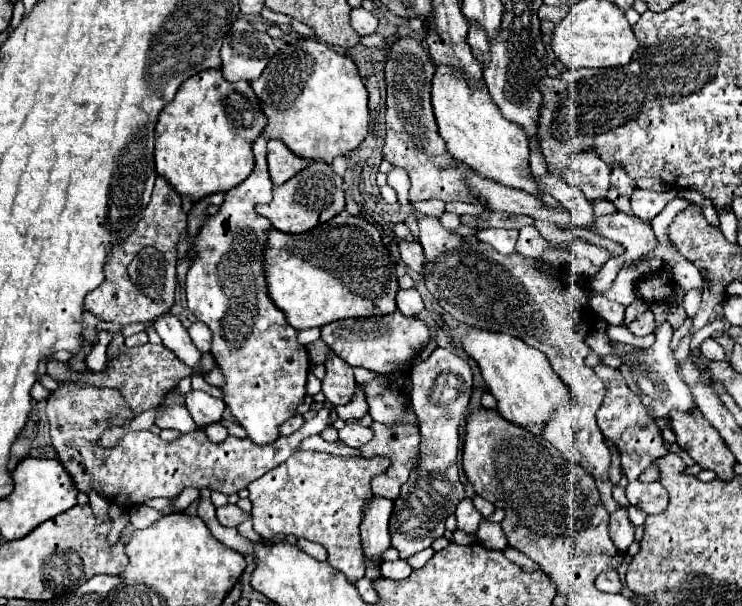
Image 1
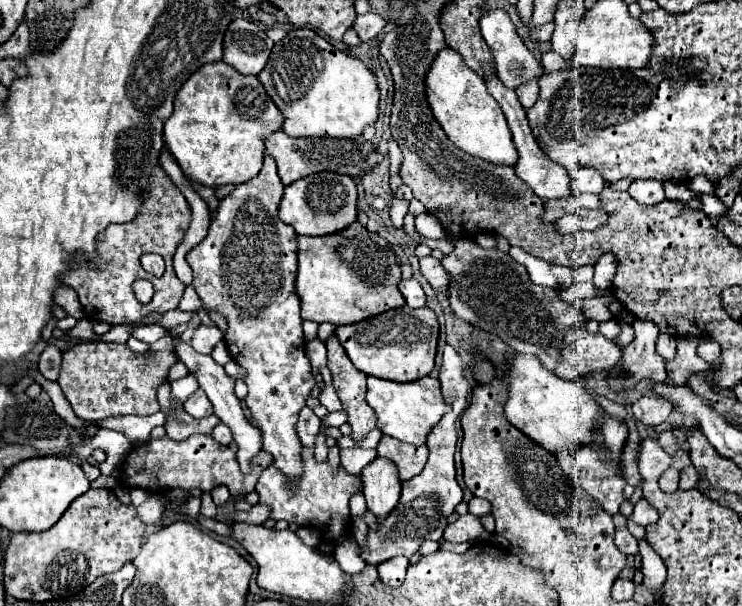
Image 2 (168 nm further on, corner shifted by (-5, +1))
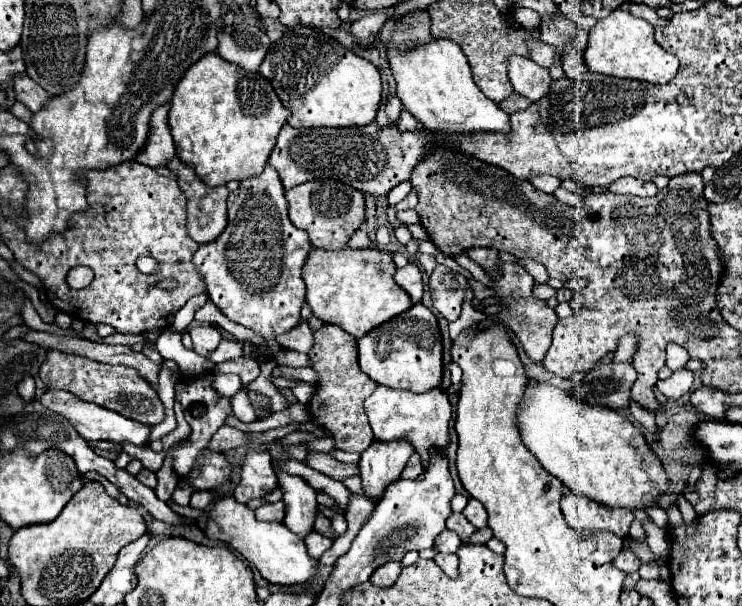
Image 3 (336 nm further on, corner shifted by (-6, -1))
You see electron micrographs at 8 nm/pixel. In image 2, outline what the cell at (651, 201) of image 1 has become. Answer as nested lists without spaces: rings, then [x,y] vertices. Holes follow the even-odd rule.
[[[644,179],[644,181],[634,181],[628,189],[628,193],[642,205],[652,207],[658,205],[666,199],[664,195],[664,187],[660,181],[652,181],[652,179]]]

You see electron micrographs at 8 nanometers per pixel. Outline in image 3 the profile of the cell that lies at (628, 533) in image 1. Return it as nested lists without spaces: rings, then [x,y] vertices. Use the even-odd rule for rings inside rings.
[[[621,551],[619,553],[619,557],[615,559],[615,565],[623,571],[623,573],[637,573],[639,571],[639,567],[641,567],[641,563],[639,563],[639,559],[635,557],[635,553],[633,551]]]

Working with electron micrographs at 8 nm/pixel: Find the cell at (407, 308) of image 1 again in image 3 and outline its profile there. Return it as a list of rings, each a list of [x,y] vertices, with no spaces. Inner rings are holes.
[[[409,263],[403,269],[395,271],[395,281],[399,287],[403,287],[413,303],[419,303],[423,297],[423,283],[421,283],[421,271],[417,265]]]

